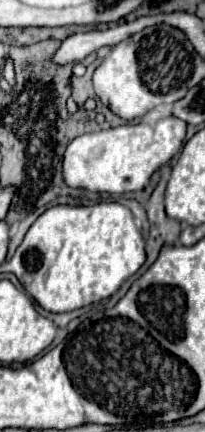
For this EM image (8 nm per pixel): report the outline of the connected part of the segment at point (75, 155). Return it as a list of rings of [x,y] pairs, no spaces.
[[[178,117],[158,119],[154,125],[122,125],[76,137],[64,153],[64,181],[96,193],[140,191],[152,173],[166,165],[184,145],[186,123]]]

